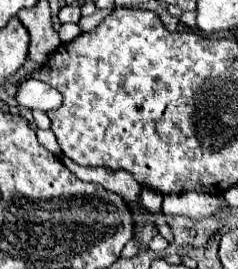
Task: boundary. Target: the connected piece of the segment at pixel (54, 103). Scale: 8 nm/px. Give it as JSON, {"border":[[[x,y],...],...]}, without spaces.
{"border":[[[28,79],[28,81],[20,83],[18,93],[16,93],[16,101],[22,107],[40,109],[44,113],[58,109],[62,105],[60,93],[56,89],[52,89],[48,83],[38,81],[38,79]]]}

